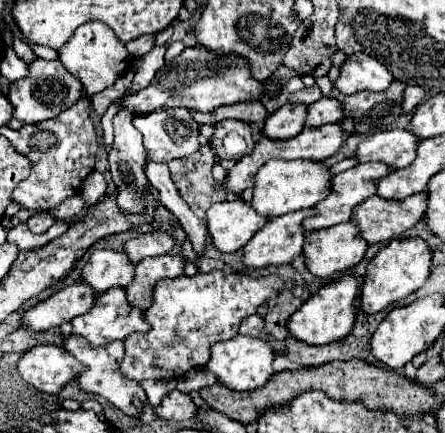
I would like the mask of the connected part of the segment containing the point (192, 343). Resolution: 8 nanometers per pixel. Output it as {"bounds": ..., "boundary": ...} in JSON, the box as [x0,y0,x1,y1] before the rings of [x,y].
{"bounds":[120,270,282,380],"boundary":[[[212,270],[196,276],[162,278],[154,290],[154,302],[144,312],[150,322],[150,332],[134,332],[124,340],[126,356],[120,366],[130,380],[172,380],[192,368],[200,368],[210,360],[210,346],[220,340],[230,340],[246,316],[252,316],[258,306],[266,304],[282,292],[282,278],[264,276],[250,278],[242,272]]]}

